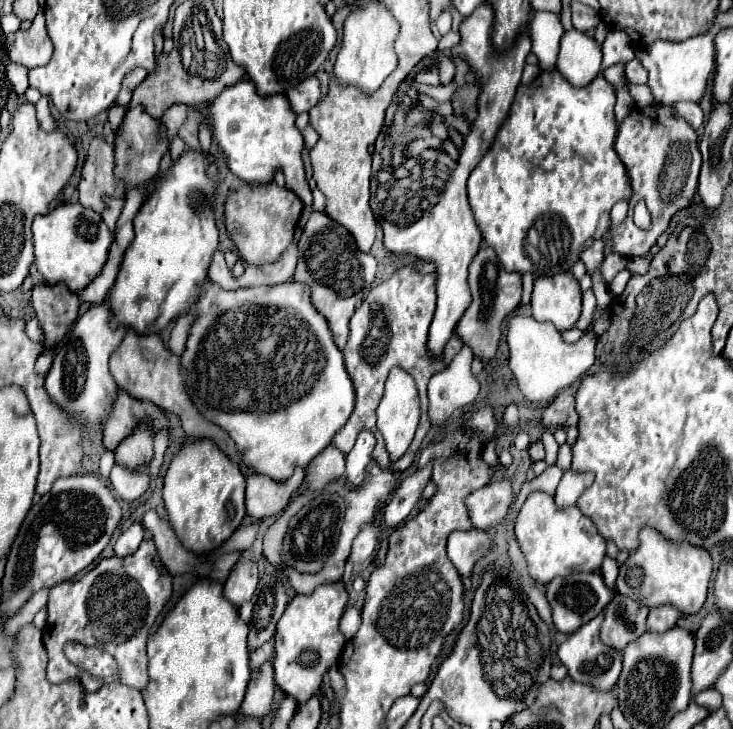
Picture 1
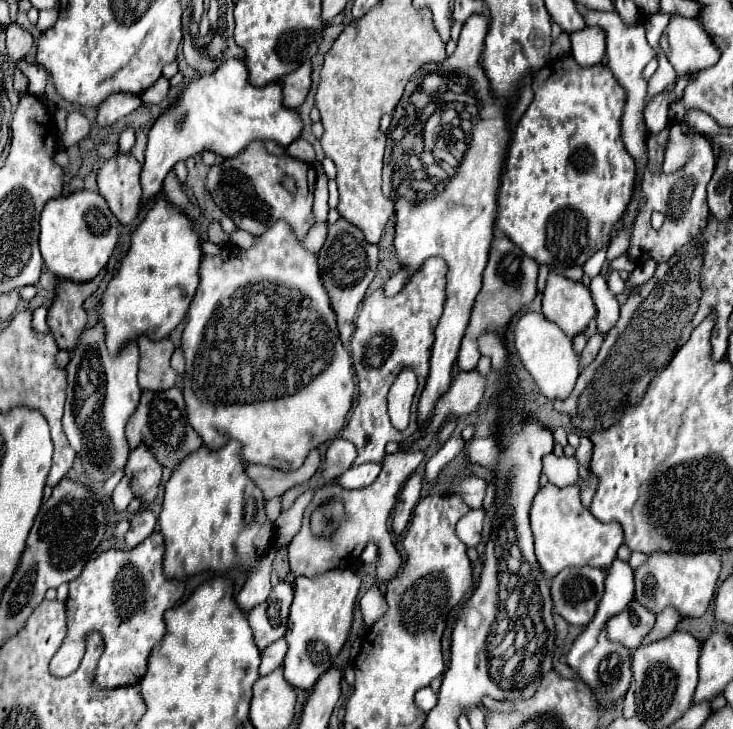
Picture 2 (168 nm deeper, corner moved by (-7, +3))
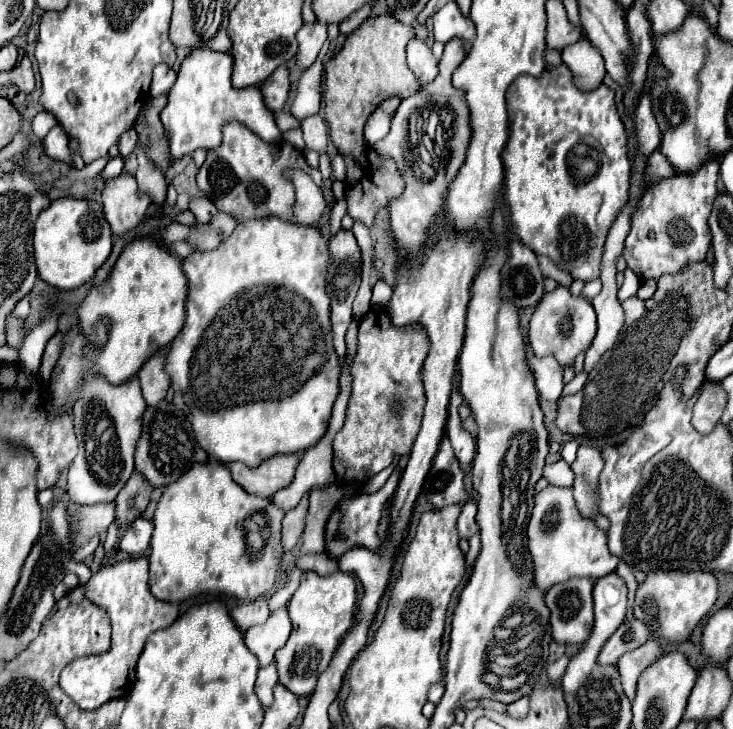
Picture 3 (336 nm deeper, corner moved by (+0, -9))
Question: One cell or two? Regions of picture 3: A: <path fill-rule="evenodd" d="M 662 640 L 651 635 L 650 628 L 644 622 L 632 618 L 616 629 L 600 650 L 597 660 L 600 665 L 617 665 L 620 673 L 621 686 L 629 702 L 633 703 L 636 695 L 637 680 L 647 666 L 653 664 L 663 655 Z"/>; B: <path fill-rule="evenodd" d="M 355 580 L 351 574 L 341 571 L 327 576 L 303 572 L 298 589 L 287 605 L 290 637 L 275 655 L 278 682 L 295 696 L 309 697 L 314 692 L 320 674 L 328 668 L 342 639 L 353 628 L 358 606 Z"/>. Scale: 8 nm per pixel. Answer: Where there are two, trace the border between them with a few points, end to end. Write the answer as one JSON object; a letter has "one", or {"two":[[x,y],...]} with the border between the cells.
{"A":{"two":[[651,636],[637,647],[624,653],[617,660],[617,664]]},"B":"one"}

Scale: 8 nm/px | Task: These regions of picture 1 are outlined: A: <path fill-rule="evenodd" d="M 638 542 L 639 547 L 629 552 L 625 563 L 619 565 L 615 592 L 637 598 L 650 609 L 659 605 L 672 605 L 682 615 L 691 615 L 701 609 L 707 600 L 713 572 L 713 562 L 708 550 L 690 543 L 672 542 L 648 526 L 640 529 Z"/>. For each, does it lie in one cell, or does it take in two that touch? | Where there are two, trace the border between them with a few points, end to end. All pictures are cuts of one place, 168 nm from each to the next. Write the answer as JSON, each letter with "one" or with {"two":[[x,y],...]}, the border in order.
{"A":"one"}

